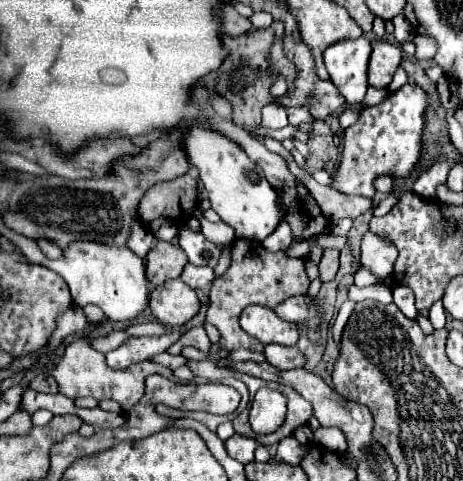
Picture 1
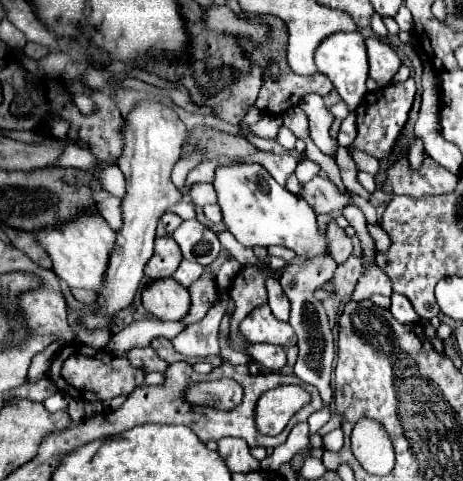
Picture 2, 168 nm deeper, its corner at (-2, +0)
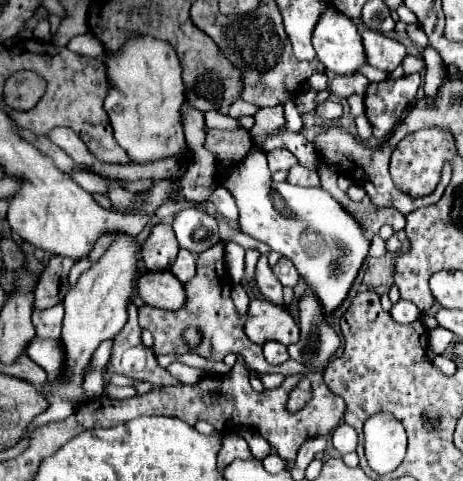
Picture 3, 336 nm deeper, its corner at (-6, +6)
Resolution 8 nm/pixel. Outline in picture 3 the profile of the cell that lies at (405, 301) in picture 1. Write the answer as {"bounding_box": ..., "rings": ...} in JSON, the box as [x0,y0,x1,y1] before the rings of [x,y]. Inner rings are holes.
{"bounding_box":[391,298,421,324],"rings":[[[401,298],[399,302],[393,304],[391,316],[393,316],[393,320],[397,320],[401,324],[411,324],[411,322],[415,322],[415,320],[421,318],[421,310],[415,304],[411,304],[409,300]]]}

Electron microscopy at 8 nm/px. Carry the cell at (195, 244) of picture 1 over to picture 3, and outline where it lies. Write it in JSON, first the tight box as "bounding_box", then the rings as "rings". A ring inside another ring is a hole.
{"bounding_box":[173,210,221,254],"rings":[[[181,210],[173,222],[173,230],[177,234],[177,242],[181,248],[199,254],[205,252],[207,248],[215,246],[221,236],[219,236],[219,226],[217,220],[207,216],[201,210]]]}

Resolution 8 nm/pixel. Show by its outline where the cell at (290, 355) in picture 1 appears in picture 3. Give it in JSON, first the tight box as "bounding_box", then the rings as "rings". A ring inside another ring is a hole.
{"bounding_box":[263,342,289,364],"rings":[[[267,342],[263,346],[263,352],[265,352],[265,358],[267,358],[269,364],[283,364],[285,360],[289,360],[287,348],[279,342]]]}

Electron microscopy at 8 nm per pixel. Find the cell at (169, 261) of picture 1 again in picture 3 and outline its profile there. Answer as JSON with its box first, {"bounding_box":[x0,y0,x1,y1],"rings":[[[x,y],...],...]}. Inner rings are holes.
{"bounding_box":[141,224,179,272],"rings":[[[157,224],[145,244],[141,246],[141,258],[151,272],[161,272],[171,268],[171,260],[175,260],[179,252],[179,244],[171,224]]]}

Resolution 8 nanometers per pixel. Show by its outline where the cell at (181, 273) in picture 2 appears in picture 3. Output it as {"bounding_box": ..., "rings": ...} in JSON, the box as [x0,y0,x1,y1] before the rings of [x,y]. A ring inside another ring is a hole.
{"bounding_box":[171,250,195,284],"rings":[[[179,250],[179,254],[177,254],[177,260],[173,262],[173,266],[171,266],[171,272],[185,284],[185,282],[189,282],[193,276],[195,276],[195,256],[191,254],[191,252],[187,252],[187,250]]]}

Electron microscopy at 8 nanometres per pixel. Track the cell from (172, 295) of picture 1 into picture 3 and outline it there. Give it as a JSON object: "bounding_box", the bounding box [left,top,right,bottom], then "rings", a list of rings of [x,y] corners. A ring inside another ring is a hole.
{"bounding_box":[137,272,187,310],"rings":[[[145,272],[137,280],[139,296],[145,304],[161,310],[179,310],[187,302],[185,286],[173,272]]]}

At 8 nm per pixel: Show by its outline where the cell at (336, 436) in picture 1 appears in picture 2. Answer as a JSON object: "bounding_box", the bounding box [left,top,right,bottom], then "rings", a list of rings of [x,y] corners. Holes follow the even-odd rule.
{"bounding_box":[323,428,343,452],"rings":[[[341,428],[329,432],[327,436],[323,436],[323,448],[325,450],[331,450],[331,452],[339,452],[343,446],[343,432]]]}

